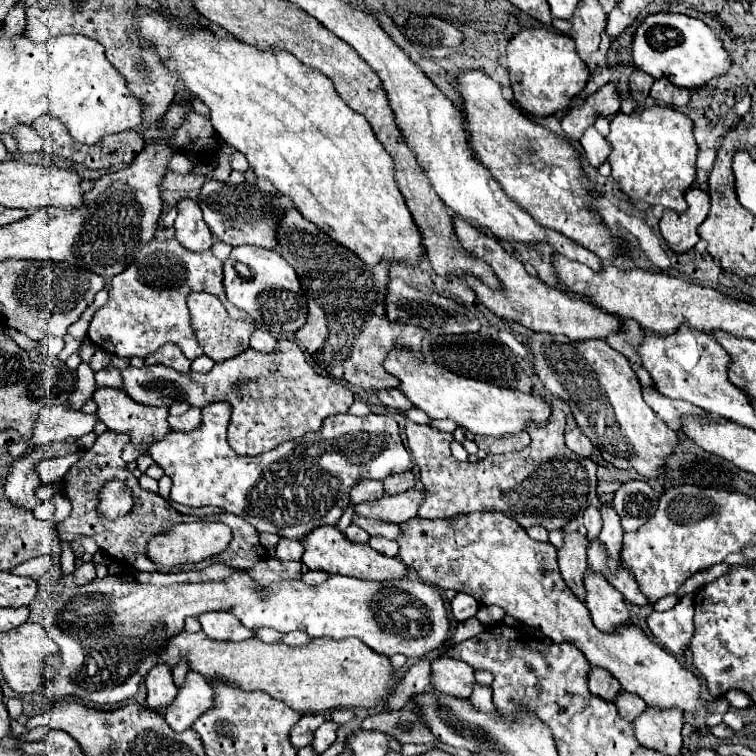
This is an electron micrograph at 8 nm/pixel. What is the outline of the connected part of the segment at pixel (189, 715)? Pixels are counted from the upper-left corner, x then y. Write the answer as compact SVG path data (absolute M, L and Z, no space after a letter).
M188 671L184 687L178 691L172 705L168 705L162 715L174 731L184 731L192 727L192 723L212 707L214 691L212 685L194 671Z

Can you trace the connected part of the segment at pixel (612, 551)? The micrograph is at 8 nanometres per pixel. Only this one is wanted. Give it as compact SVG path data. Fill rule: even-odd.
M602 503L600 505L600 513L604 519L604 527L600 533L600 541L606 545L608 549L608 565L612 571L616 571L618 563L620 563L620 545L622 545L622 527L620 527L620 519L614 511L614 507L610 503Z

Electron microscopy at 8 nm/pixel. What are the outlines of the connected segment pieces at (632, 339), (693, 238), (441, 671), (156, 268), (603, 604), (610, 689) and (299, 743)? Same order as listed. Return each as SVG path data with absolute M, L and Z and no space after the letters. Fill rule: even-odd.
M628 319L628 321L624 321L624 327L626 329L622 329L620 333L616 333L616 335L612 335L612 337L608 337L606 341L610 343L610 345L614 345L614 349L616 351L620 351L622 355L626 355L626 359L632 363L632 365L640 365L640 353L638 353L638 347L642 345L642 341L644 341L644 331L638 327L638 323L636 321L632 321L632 319Z
M692 187L686 193L686 203L688 209L684 213L666 209L660 219L660 233L666 239L668 247L676 253L686 253L700 241L698 225L710 211L710 195L698 187Z
M436 657L430 663L430 683L434 689L448 695L470 697L474 687L474 669L464 661L450 657Z
M152 239L150 243L146 243L136 261L132 265L126 267L126 271L122 271L120 275L112 277L112 289L110 289L110 297L106 301L104 307L100 307L88 327L88 337L94 345L98 345L100 349L104 349L106 353L118 355L118 357L148 357L154 351L158 351L164 343L176 343L180 347L180 351L194 361L196 357L200 357L204 353L203 348L196 340L195 333L190 327L190 311L186 309L186 297L194 291L202 291L202 293L212 293L216 295L222 305L228 309L232 319L242 319L242 321L254 321L248 313L240 311L238 307L234 307L232 303L228 303L224 287L222 287L222 261L218 257L212 255L212 251L188 251L184 247L180 247L178 239Z
M588 571L584 577L586 607L594 625L602 633L614 633L618 627L630 623L630 613L624 597L602 575Z
M592 667L592 673L590 673L590 691L596 695L596 697L602 697L602 699L608 699L608 701L614 701L616 695L620 693L620 683L616 677L612 677L608 671L600 669L600 667Z
M316 713L316 715L302 715L300 721L292 727L290 731L290 741L296 749L300 747L306 747L312 743L312 735L314 731L326 721L326 717L322 713Z

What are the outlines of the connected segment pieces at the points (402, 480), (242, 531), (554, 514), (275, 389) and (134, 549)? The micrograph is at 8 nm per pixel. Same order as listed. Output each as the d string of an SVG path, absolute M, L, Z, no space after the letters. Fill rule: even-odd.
M412 471L390 475L390 477L384 481L384 495L398 495L398 493L404 493L404 491L412 489L414 483L416 483L416 475L414 475Z
M222 513L222 515L204 517L204 521L220 521L220 523L226 523L232 529L234 539L232 539L230 547L222 555L216 555L216 557L208 559L208 561L202 561L198 565L186 565L186 567L182 567L182 571L204 569L204 567L208 567L212 563L226 563L226 565L236 567L236 569L250 569L258 561L266 559L266 549L260 545L258 533L248 523L244 523L244 519L240 519L236 515Z
M552 405L552 419L546 427L530 425L530 445L518 453L486 455L480 461L456 461L450 453L452 435L418 425L402 413L406 423L408 447L420 467L420 481L424 503L420 503L420 517L428 519L454 519L474 511L500 511L510 513L524 529L540 525L546 531L562 529L582 511L598 501L596 495L596 465L564 445L566 415Z
M284 339L278 341L276 351L272 351L272 353L262 353L262 351L248 347L240 355L226 359L222 363L216 363L210 373L196 373L196 371L180 373L180 371L174 371L174 369L163 365L156 365L156 367L146 365L146 367L141 368L130 365L126 369L122 369L120 373L122 373L122 379L124 379L124 391L136 403L142 403L142 405L156 405L156 407L166 405L166 407L170 407L176 401L184 401L192 407L202 409L202 407L206 407L208 403L214 403L214 401L230 403L232 415L234 415L232 423L236 425L236 435L238 437L252 437L252 441L230 441L234 451L240 453L240 455L258 455L262 451L270 451L270 449L278 447L284 441L298 439L304 433L316 433L316 431L320 431L322 421L326 417L336 415L336 413L346 413L348 407L354 403L352 389L348 389L344 383L340 383L332 377L318 373L306 361L304 351L294 341L284 341Z
M106 431L102 435L98 435L96 443L92 449L88 449L78 463L74 463L68 473L64 475L64 491L66 497L72 503L72 515L58 523L58 533L60 533L60 541L72 541L78 535L90 535L94 537L94 541L98 543L98 547L102 551L106 551L110 557L124 561L126 565L130 565L132 569L140 569L140 571L160 571L160 567L156 563L152 563L146 557L146 543L150 537L154 537L154 533L172 527L176 523L188 523L188 521L198 521L198 517L194 515L186 515L176 511L166 499L162 499L156 493L144 491L138 485L138 479L132 475L132 471L126 469L126 463L122 461L122 449L130 443L130 437L124 433L114 433L114 431ZM118 479L122 483L126 483L132 489L132 499L134 499L134 507L128 515L120 517L120 519L104 519L104 515L100 515L96 511L96 503L98 503L98 491L104 483Z

